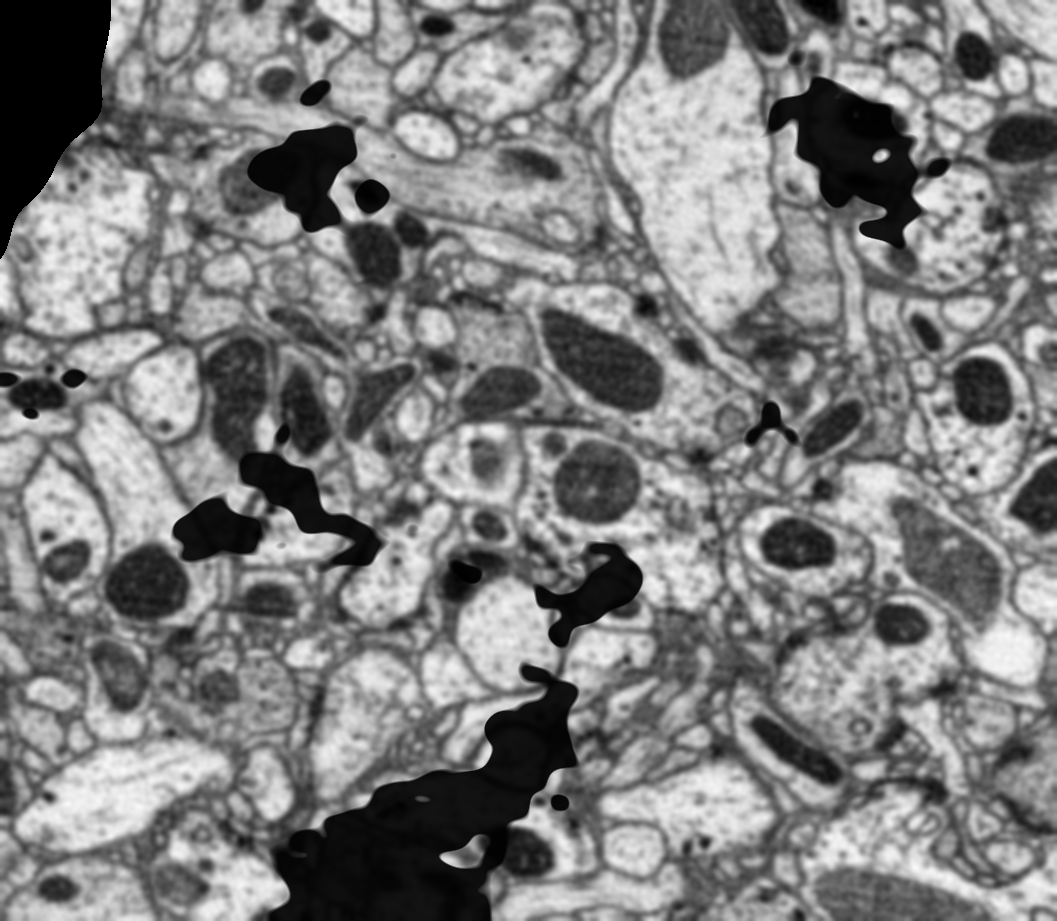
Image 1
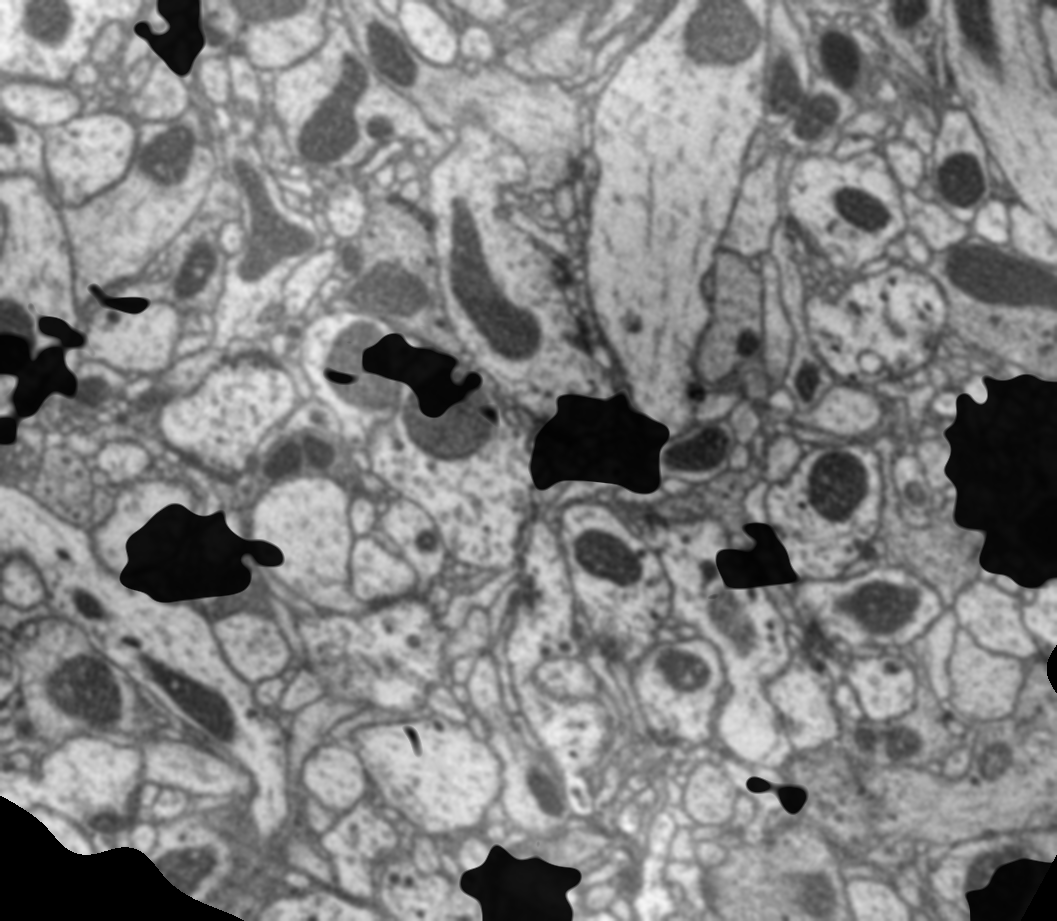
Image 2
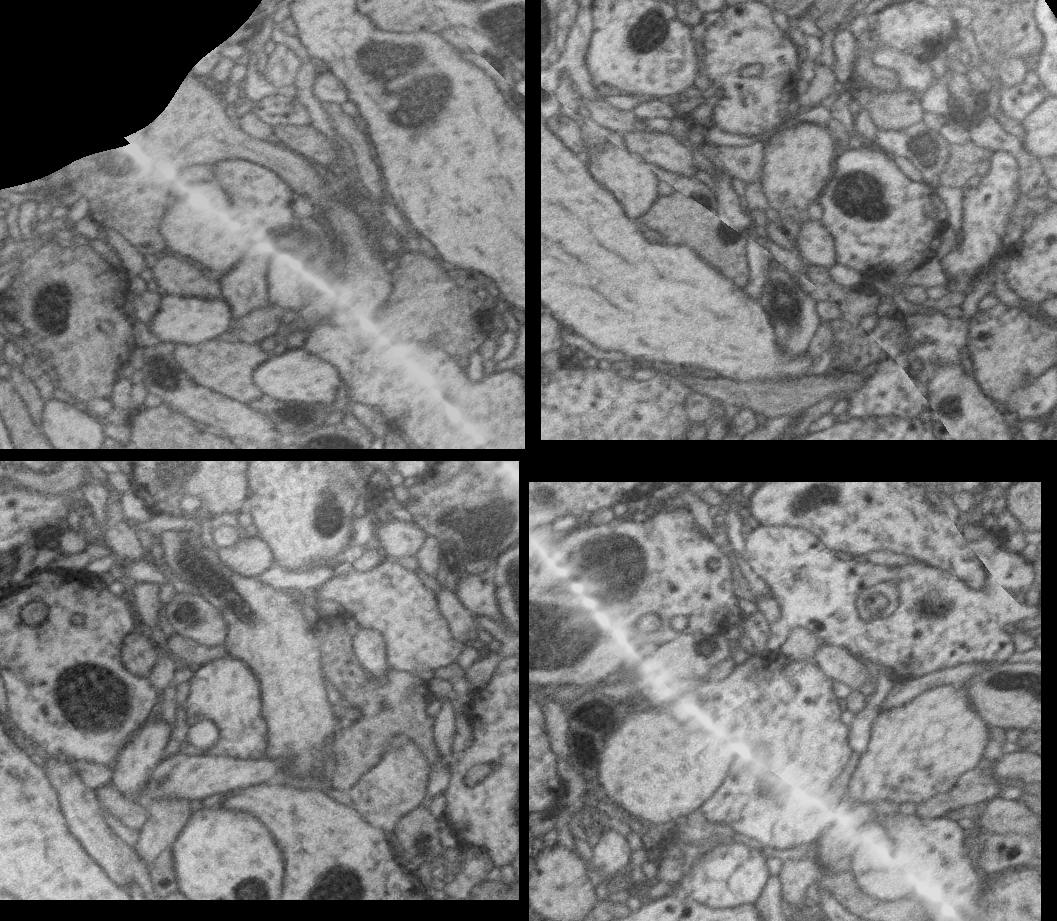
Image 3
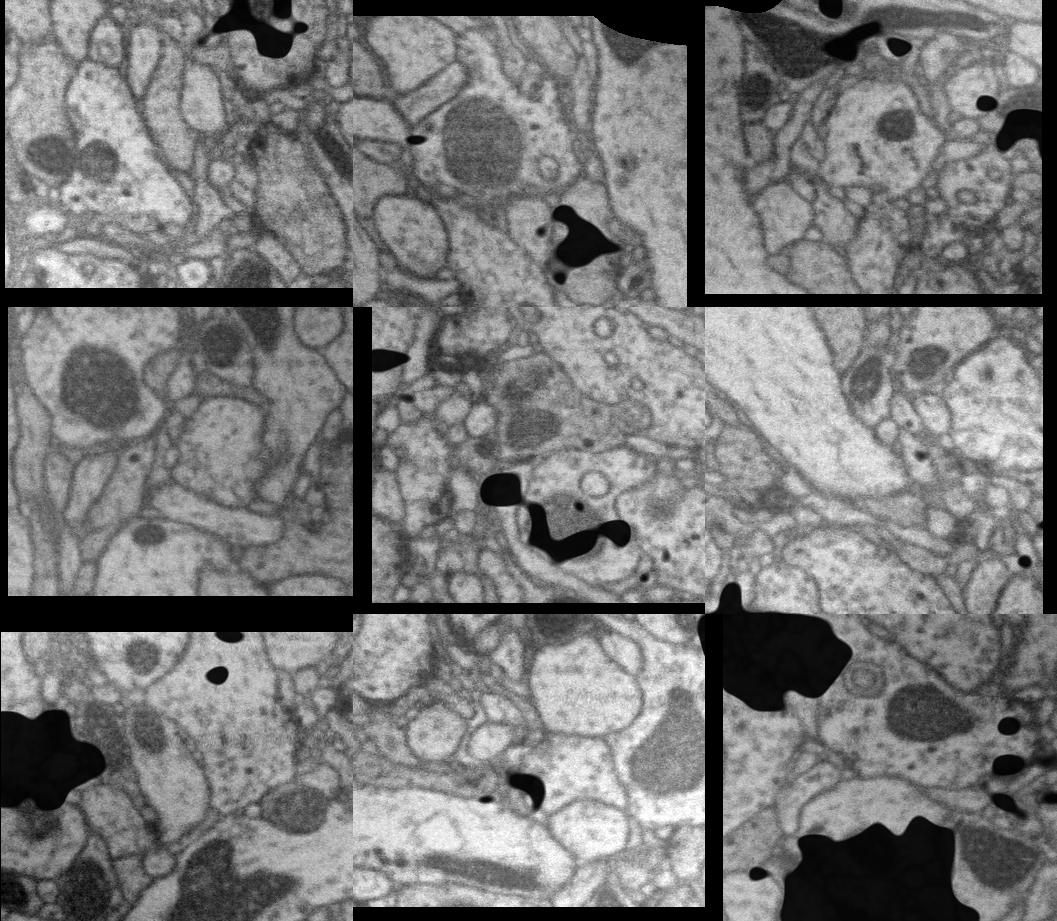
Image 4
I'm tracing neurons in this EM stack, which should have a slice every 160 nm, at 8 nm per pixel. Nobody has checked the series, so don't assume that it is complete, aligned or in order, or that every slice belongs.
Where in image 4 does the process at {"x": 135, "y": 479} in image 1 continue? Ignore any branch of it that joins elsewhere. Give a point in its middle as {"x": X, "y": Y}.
{"x": 223, "y": 692}

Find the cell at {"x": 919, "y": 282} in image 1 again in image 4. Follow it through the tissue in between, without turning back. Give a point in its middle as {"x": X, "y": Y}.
{"x": 973, "y": 175}

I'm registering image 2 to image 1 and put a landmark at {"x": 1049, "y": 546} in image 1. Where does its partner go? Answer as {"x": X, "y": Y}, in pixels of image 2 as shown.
{"x": 834, "y": 658}

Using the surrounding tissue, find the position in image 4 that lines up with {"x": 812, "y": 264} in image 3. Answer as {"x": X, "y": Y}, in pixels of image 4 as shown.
{"x": 919, "y": 417}

